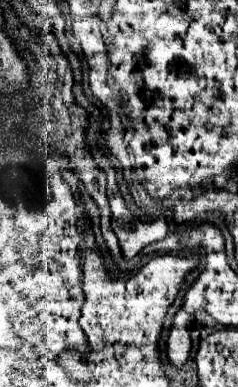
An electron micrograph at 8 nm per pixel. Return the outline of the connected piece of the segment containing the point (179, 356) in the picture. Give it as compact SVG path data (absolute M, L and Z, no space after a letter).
M186 321L186 325L184 325L182 331L174 331L174 333L178 333L178 335L172 335L172 331L170 331L166 353L168 353L170 363L176 365L176 367L180 367L180 365L186 363L186 359L190 355L190 349L192 349L190 335L188 335L188 321Z

